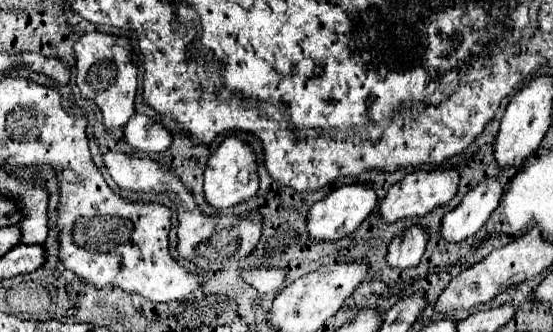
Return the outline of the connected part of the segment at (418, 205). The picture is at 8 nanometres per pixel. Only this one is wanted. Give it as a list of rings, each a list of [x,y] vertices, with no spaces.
[[[434,169],[434,171],[412,171],[402,181],[390,187],[386,199],[380,205],[380,213],[388,223],[396,223],[400,219],[414,219],[430,213],[434,207],[446,205],[458,191],[460,175],[456,169]]]

